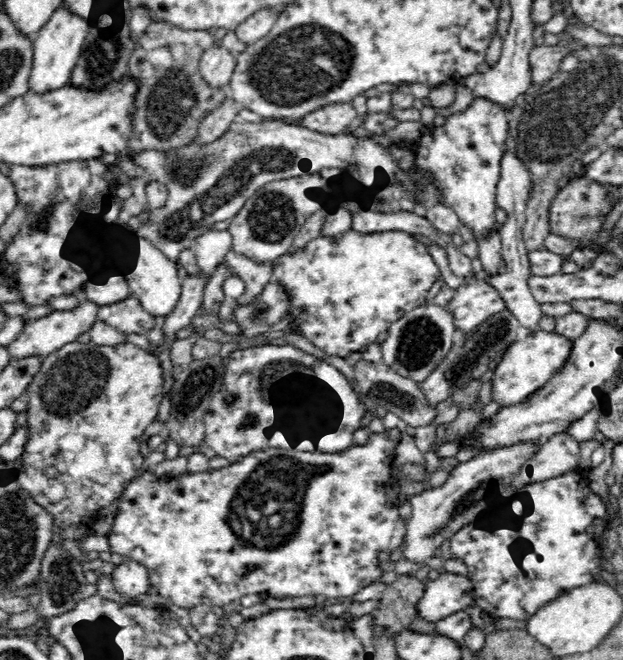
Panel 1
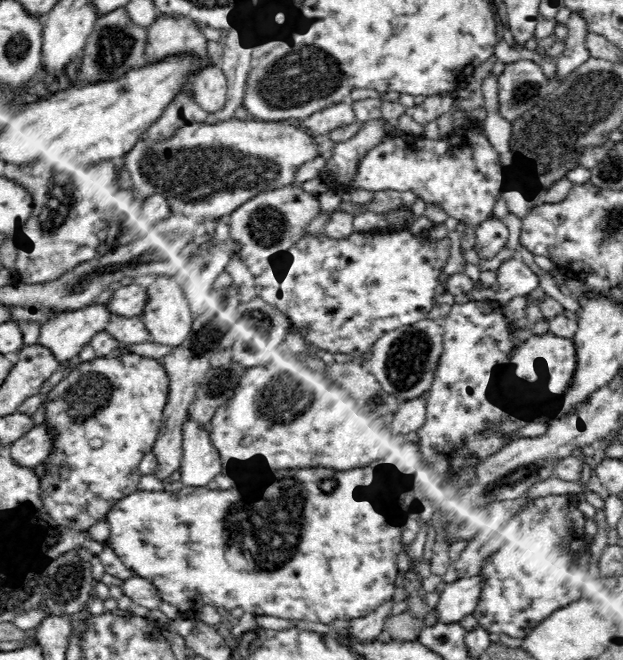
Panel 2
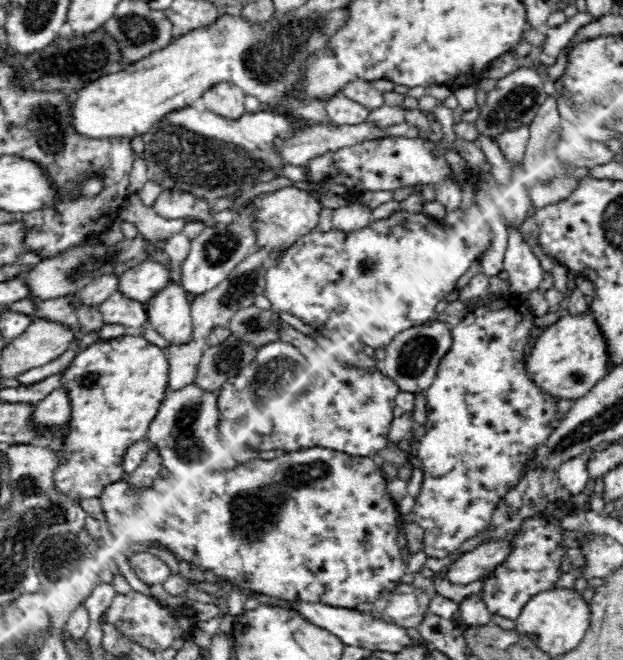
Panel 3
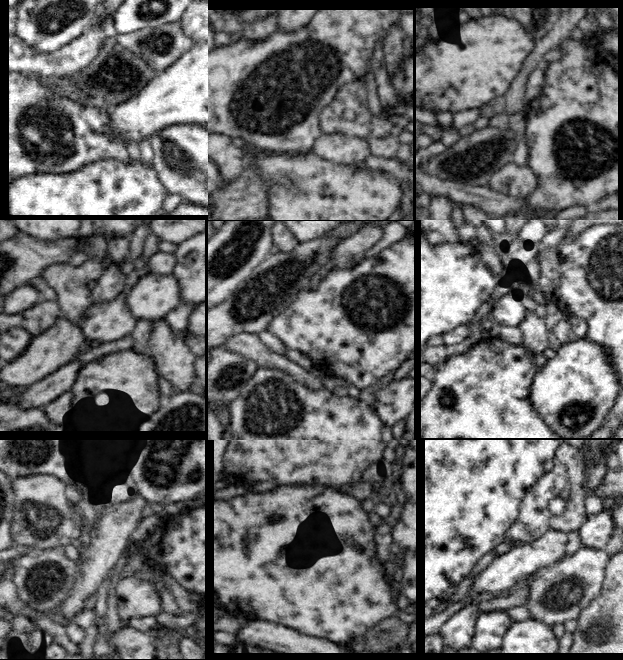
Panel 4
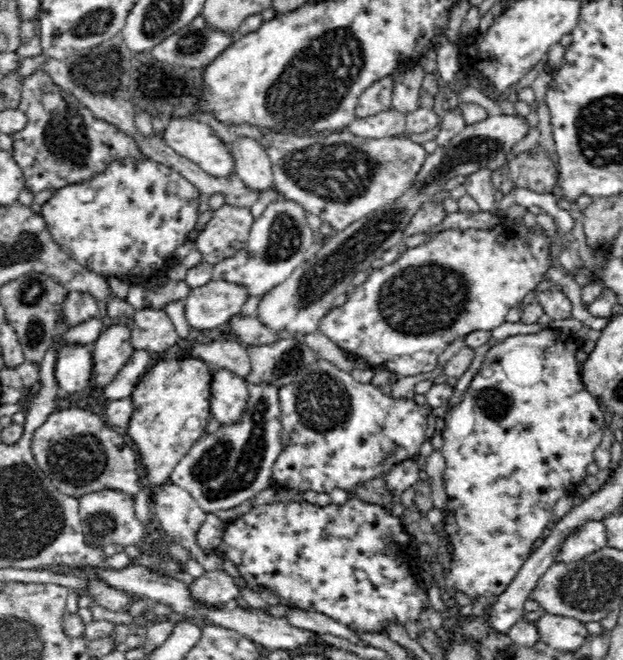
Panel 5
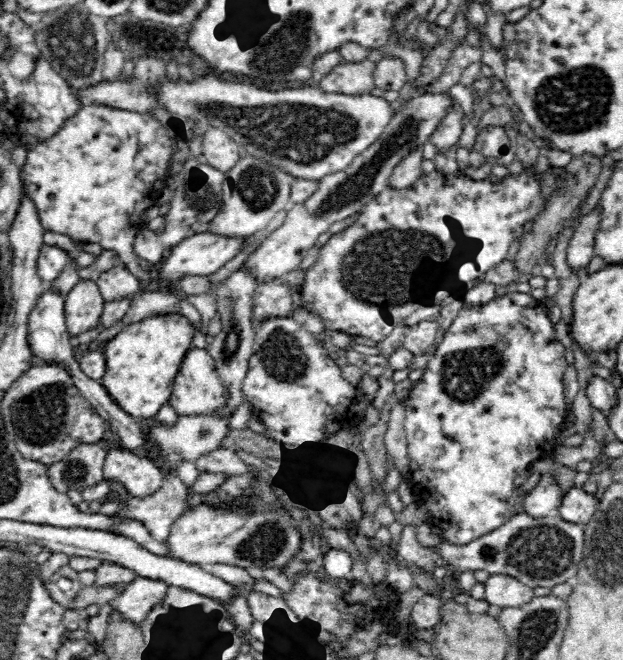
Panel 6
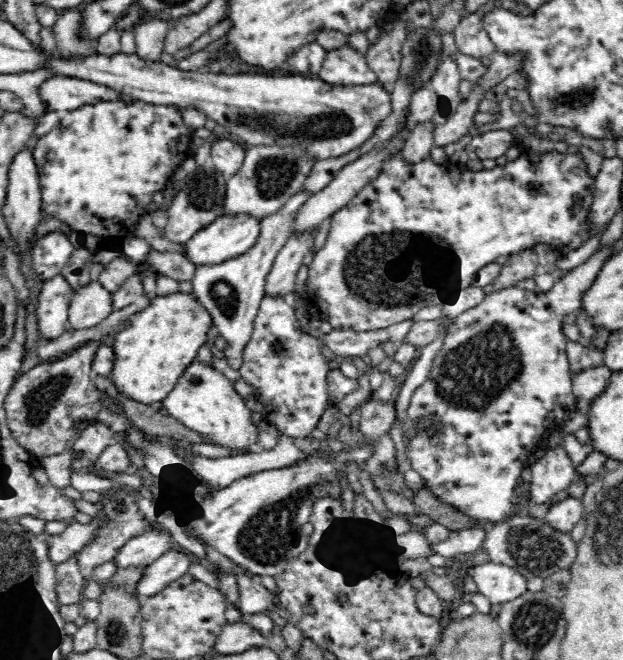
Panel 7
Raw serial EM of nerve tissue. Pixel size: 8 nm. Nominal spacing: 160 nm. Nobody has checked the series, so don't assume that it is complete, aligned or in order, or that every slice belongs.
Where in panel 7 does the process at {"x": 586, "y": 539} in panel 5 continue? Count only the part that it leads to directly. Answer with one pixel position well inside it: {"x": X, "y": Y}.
{"x": 555, "y": 472}

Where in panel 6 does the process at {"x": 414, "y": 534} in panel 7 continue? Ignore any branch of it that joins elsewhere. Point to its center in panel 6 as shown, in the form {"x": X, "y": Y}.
{"x": 543, "y": 553}

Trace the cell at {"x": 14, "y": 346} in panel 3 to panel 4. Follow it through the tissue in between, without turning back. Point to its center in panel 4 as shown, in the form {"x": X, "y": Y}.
{"x": 59, "y": 346}

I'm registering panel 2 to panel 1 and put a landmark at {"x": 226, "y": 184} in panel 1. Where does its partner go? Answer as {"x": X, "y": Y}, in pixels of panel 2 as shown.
{"x": 222, "y": 196}

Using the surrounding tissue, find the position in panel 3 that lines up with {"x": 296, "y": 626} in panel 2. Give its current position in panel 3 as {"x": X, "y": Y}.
{"x": 295, "y": 610}

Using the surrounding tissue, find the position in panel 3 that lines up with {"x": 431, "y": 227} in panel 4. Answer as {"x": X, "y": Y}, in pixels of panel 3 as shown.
{"x": 430, "y": 194}

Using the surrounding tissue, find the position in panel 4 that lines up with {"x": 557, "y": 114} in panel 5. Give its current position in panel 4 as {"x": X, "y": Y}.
{"x": 522, "y": 132}

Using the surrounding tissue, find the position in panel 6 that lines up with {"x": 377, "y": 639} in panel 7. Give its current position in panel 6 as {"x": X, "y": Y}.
{"x": 377, "y": 639}

